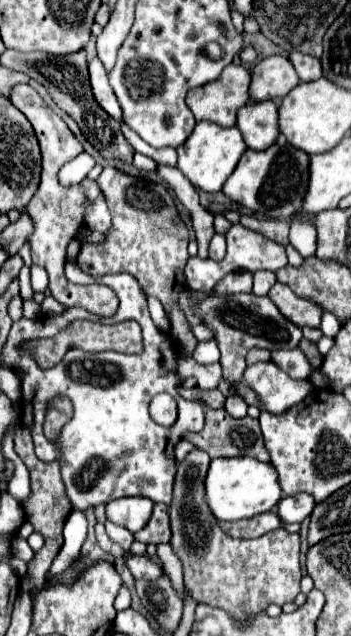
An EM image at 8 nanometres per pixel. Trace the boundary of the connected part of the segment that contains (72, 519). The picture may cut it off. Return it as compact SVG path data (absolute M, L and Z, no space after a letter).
M71 512L65 522L65 544L59 556L53 560L51 570L47 572L47 578L61 574L71 564L71 560L79 554L85 538L87 538L87 520L83 512Z

